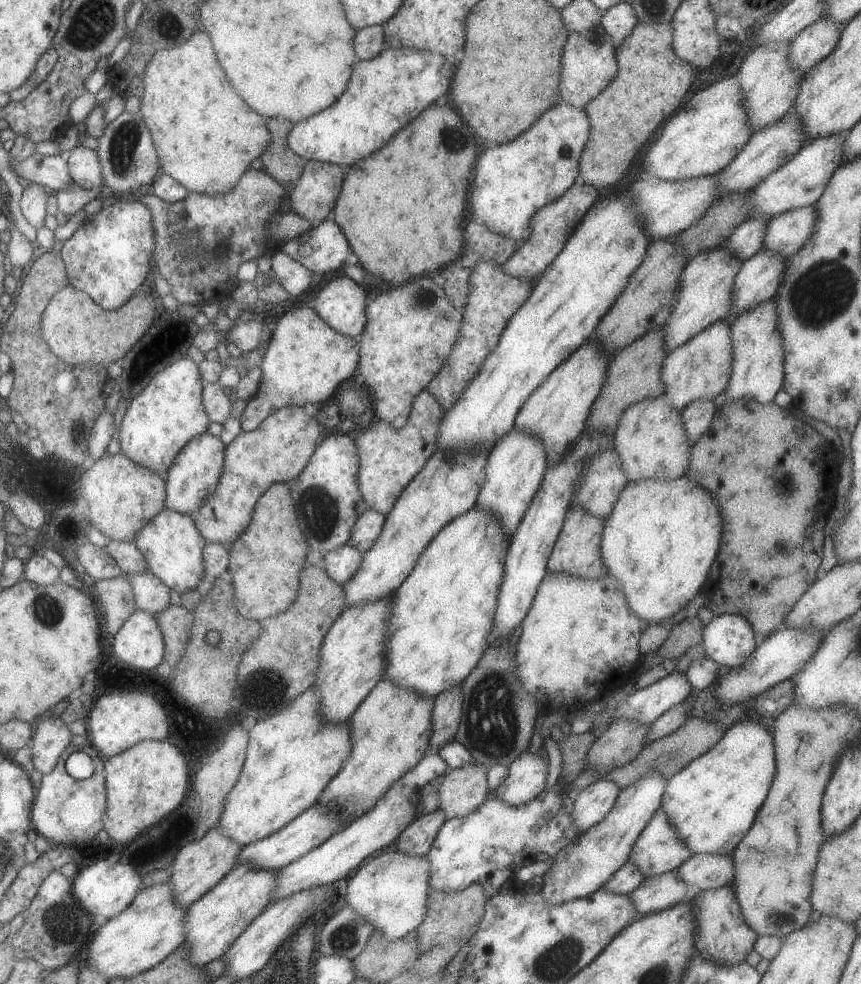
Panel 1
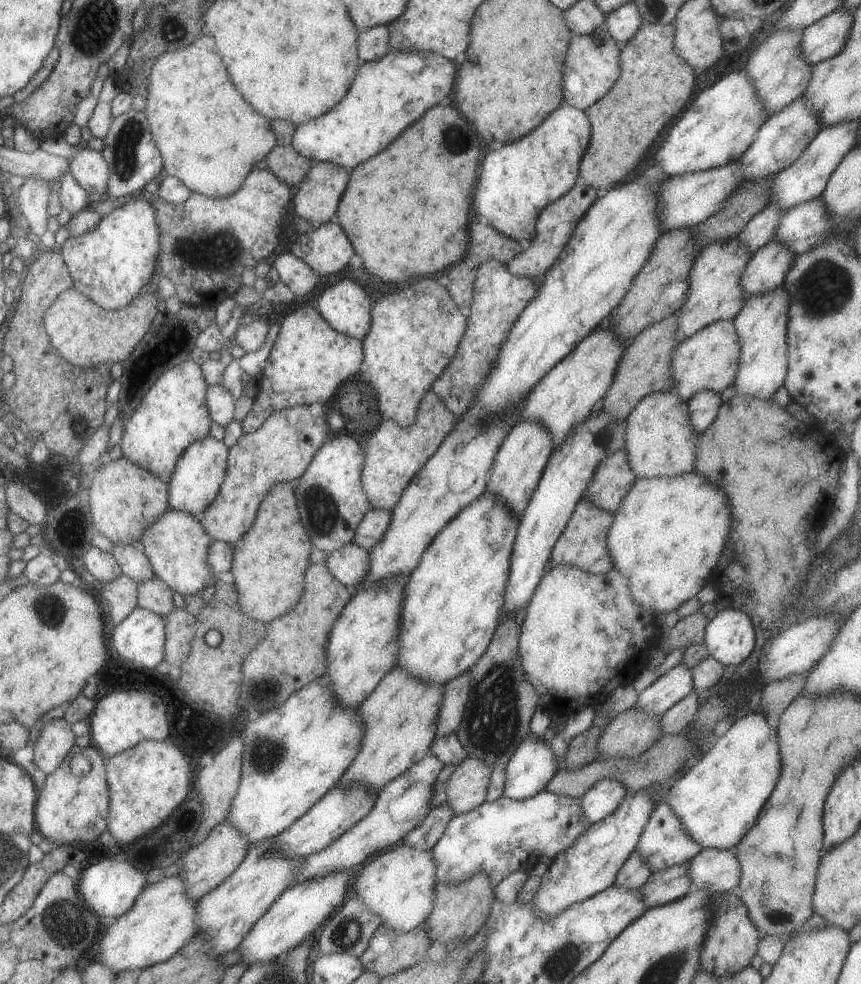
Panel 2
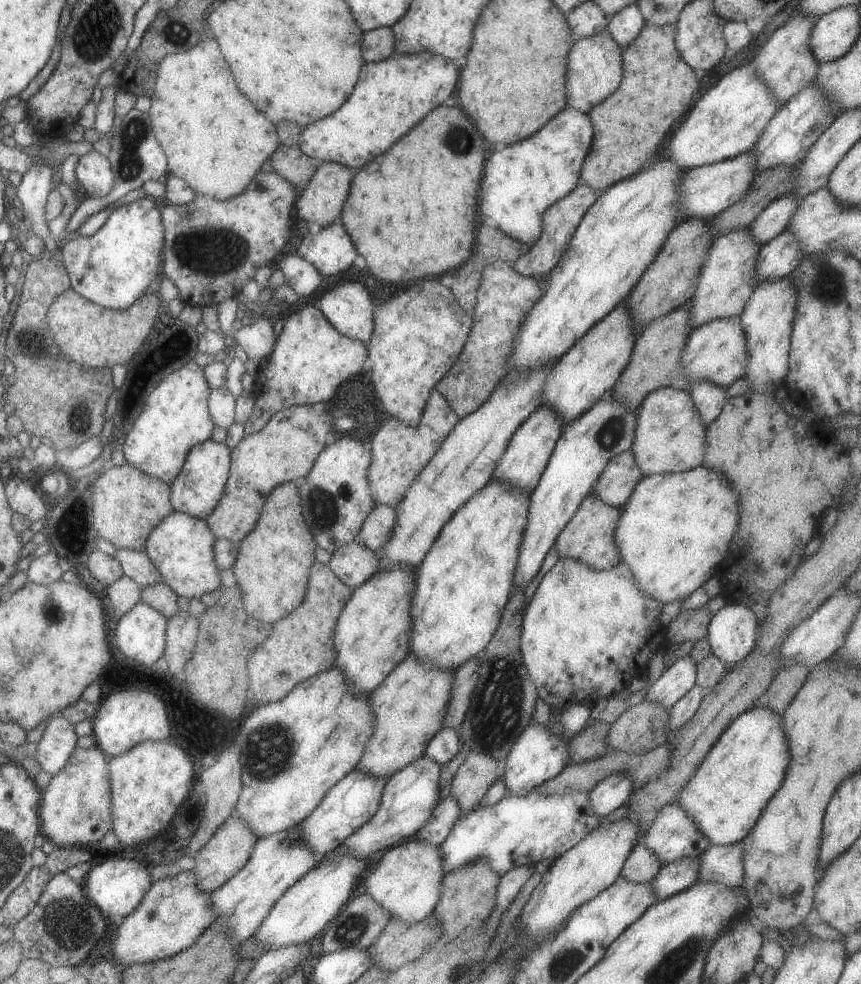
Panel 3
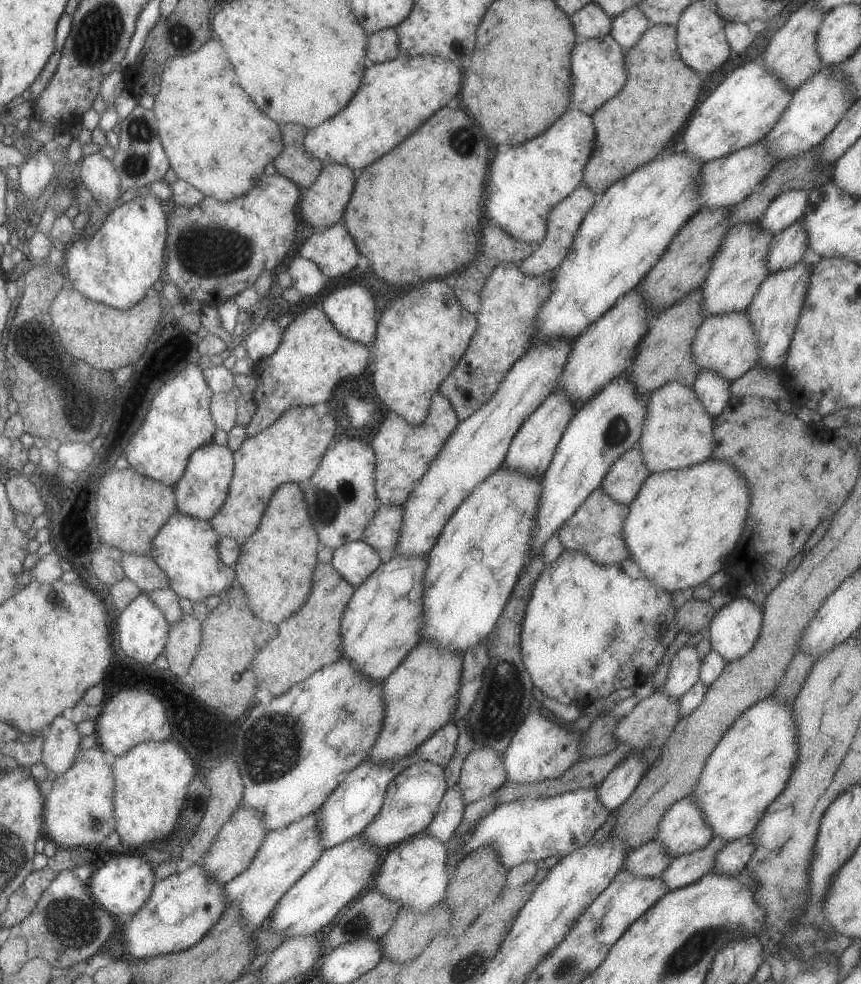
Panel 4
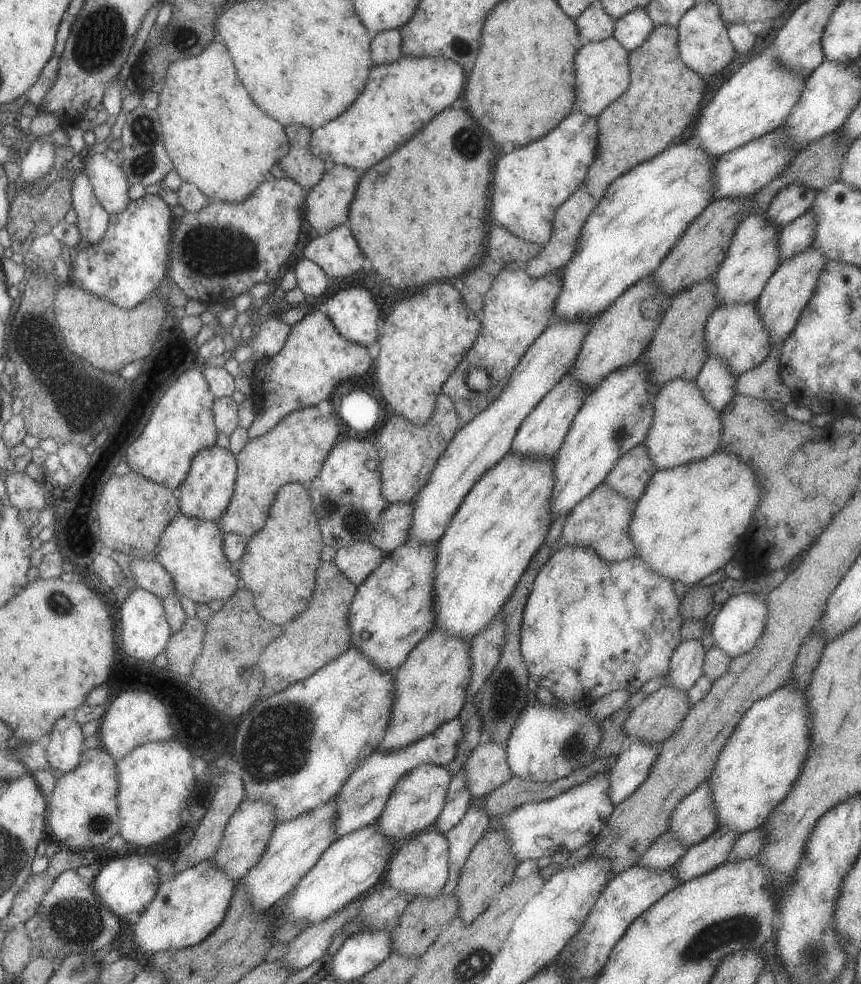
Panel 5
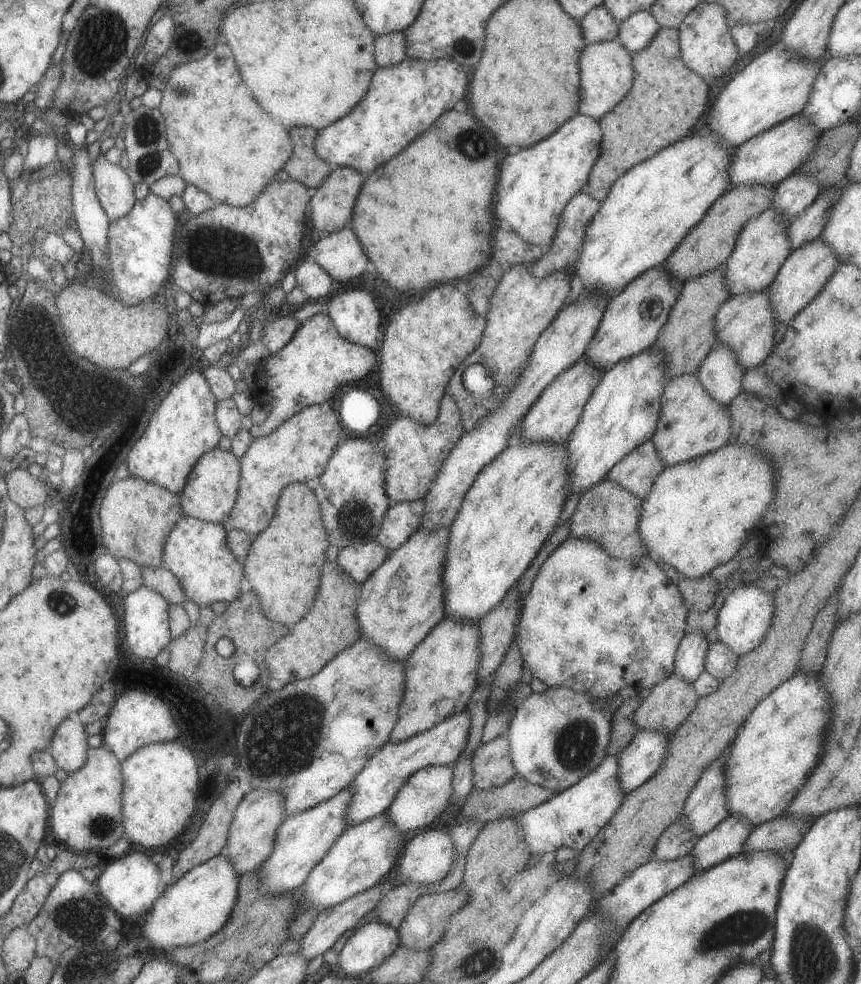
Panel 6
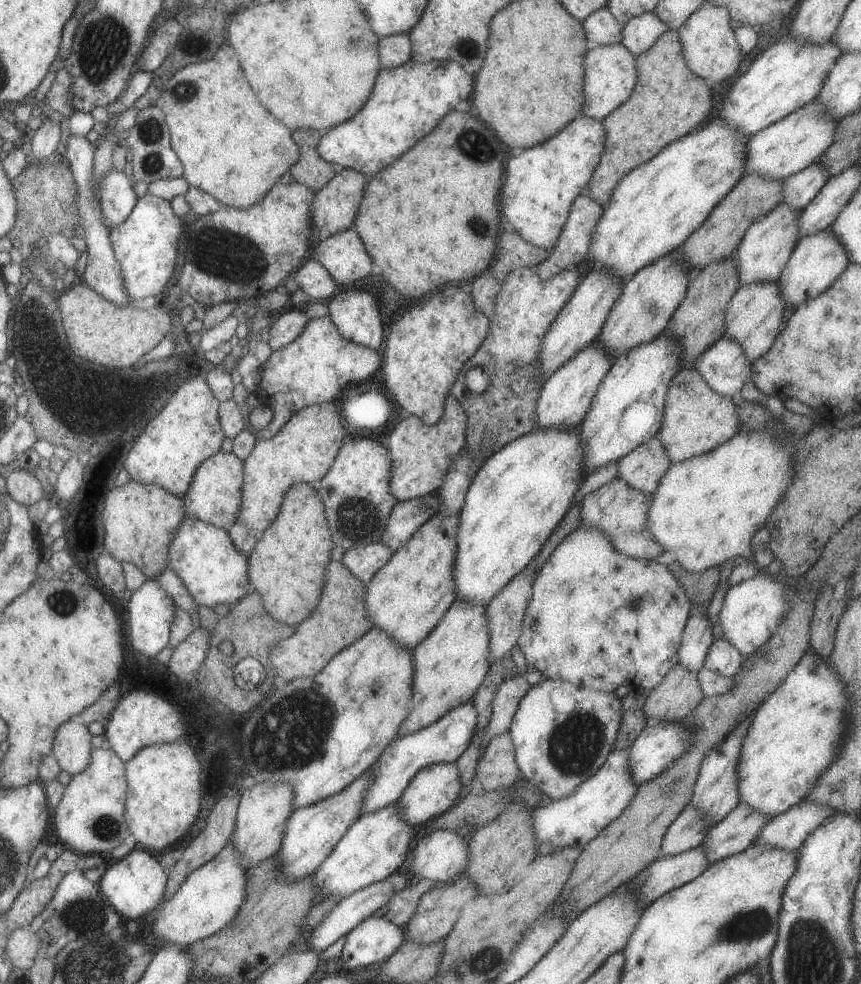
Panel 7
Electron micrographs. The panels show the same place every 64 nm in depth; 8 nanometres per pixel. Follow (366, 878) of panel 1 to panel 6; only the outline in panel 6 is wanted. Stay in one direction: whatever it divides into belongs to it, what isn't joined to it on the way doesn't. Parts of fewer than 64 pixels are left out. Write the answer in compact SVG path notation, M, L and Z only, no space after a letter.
M425 828L404 845L391 877L397 884L435 884L453 866L453 840L441 830Z

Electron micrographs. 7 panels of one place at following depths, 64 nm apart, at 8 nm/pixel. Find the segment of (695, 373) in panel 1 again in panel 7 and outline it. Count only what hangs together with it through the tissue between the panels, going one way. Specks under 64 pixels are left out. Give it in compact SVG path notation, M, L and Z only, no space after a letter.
M778 280L774 282L757 282L739 286L725 306L725 334L731 340L741 344L742 352L749 362L753 363L759 356L768 352L775 337L779 334L785 319L785 302L781 300Z

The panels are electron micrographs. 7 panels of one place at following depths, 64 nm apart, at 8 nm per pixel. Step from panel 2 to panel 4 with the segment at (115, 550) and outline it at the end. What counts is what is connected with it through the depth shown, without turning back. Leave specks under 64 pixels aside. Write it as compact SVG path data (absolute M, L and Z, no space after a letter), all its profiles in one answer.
M122 552L119 566L127 577L140 592L151 592L159 588L169 587L169 580L163 574L163 570L155 564L155 561L147 556L125 554Z

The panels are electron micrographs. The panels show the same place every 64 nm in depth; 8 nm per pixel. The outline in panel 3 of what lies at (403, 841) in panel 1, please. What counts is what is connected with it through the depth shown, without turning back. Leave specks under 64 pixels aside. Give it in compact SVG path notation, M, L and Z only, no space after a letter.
M451 794L440 799L436 804L433 812L431 812L431 818L421 826L421 830L417 832L417 840L425 840L427 844L431 842L433 846L441 844L457 818L461 818L463 812L457 804L457 800L453 799Z

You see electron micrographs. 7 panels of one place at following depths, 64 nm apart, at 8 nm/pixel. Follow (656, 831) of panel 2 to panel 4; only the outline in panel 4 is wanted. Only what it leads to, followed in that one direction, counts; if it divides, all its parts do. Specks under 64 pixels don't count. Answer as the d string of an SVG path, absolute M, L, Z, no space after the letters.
M691 793L663 812L654 840L667 850L669 856L677 857L703 848L711 836L711 828L705 824Z

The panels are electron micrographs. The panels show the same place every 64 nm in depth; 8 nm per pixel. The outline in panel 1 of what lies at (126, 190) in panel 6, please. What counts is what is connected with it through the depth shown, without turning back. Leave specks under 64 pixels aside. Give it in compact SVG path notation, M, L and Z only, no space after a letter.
M79 145L73 147L65 156L64 163L68 166L68 173L72 182L85 190L99 188L103 184L101 166L97 152Z

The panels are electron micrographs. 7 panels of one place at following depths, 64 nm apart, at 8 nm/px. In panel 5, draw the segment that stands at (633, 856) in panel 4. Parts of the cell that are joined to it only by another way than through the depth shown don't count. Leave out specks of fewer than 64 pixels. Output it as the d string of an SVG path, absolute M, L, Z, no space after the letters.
M667 829L645 852L641 852L641 856L637 856L637 865L651 870L665 870L671 868L685 852L685 844L681 844Z

